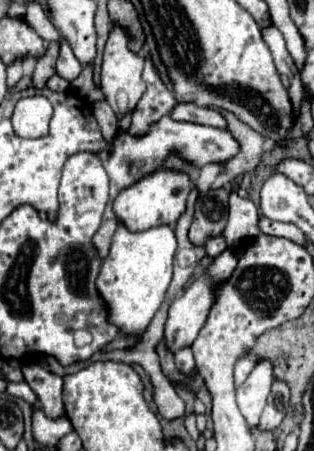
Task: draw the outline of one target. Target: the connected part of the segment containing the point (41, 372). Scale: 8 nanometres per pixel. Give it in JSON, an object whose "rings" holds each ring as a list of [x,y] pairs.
{"rings":[[[25,364],[23,376],[25,376],[25,382],[31,386],[31,390],[37,394],[41,410],[47,414],[47,418],[51,420],[63,418],[65,416],[63,378],[55,376],[53,372],[45,370],[39,364]]]}

